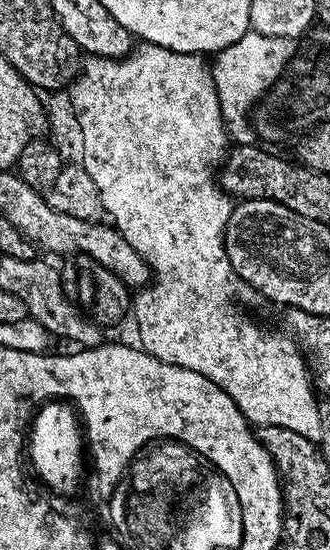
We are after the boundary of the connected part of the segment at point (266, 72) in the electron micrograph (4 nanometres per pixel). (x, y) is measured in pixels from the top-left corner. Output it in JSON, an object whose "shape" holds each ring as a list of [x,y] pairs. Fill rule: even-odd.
{"shape":[[[249,29],[242,40],[216,51],[211,59],[212,79],[218,92],[224,126],[228,130],[229,139],[236,146],[251,146],[257,141],[256,127],[250,115],[260,99],[280,81],[280,75],[297,53],[296,45],[293,39],[262,36],[257,30]]]}

